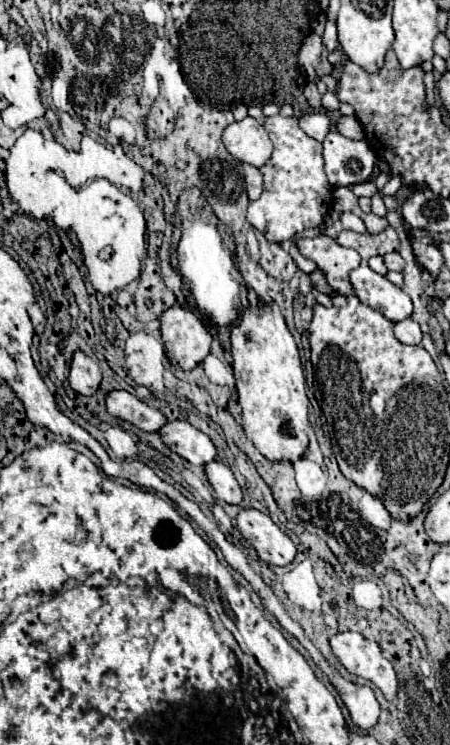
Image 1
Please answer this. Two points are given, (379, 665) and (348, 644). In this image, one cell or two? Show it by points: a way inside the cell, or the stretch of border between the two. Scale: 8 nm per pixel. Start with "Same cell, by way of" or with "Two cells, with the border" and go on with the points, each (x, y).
Same cell, by way of (362, 658)

